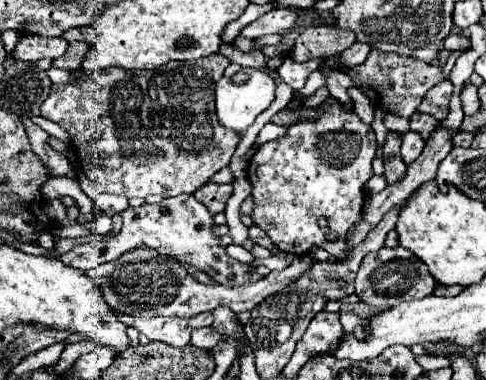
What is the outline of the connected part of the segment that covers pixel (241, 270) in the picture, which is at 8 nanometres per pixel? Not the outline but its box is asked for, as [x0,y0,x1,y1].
[60,195,250,287]

